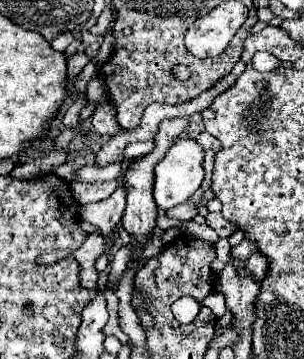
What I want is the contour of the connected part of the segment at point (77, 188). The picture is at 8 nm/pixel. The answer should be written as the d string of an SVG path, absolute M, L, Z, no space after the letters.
M119 179L103 181L103 183L85 183L85 181L73 181L73 183L71 183L73 197L75 197L81 205L107 199L117 187L119 187Z

